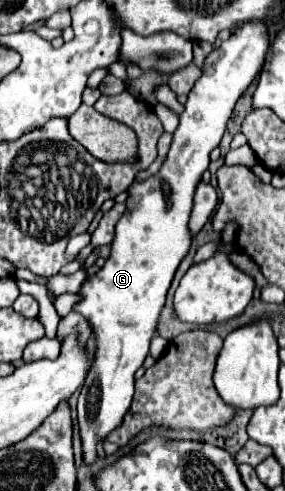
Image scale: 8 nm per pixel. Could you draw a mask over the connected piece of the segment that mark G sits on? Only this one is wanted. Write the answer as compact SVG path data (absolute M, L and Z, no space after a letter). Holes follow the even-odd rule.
M250 20L240 24L220 48L210 52L202 68L202 78L188 94L186 110L180 116L164 164L154 176L130 184L126 212L116 224L110 256L96 274L86 274L80 286L80 302L72 306L72 312L82 314L94 334L94 360L78 396L80 436L88 464L96 458L96 442L104 440L130 408L134 372L148 356L148 346L156 334L170 282L192 244L188 222L194 208L196 186L208 170L210 152L220 144L236 100L262 68L266 48L266 24L262 20ZM162 186L170 188L168 196Z

